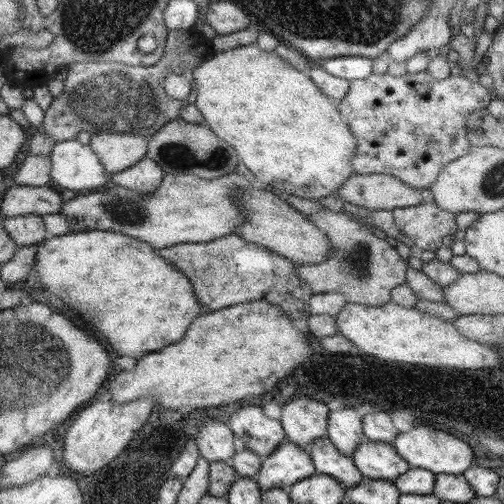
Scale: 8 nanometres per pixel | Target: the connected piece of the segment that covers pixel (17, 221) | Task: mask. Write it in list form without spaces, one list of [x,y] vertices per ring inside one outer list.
[[[29,214],[4,218],[1,226],[19,247],[37,245],[47,237],[41,215]]]

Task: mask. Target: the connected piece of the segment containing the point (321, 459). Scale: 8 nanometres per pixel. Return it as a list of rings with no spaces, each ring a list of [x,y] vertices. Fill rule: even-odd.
[[[326,436],[315,439],[310,445],[309,456],[316,473],[327,474],[342,484],[345,489],[365,480],[365,477],[353,464],[353,459],[339,453]]]

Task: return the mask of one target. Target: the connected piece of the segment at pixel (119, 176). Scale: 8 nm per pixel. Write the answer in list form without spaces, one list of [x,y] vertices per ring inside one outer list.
[[[141,158],[136,164],[110,176],[115,185],[133,190],[137,194],[154,192],[166,173],[149,158]]]

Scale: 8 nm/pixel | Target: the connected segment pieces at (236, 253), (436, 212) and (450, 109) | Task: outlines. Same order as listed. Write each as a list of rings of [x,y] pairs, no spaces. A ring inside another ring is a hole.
[[[235,233],[209,242],[186,242],[157,249],[157,255],[175,265],[188,278],[195,299],[207,311],[263,299],[281,307],[291,320],[305,319],[310,314],[309,302],[314,294],[307,282],[300,280],[295,273],[295,265],[287,258],[247,242]]]
[[[431,200],[415,206],[394,208],[392,218],[397,229],[414,242],[414,251],[435,252],[445,236],[454,234],[454,215],[437,207]]]
[[[426,70],[407,72],[401,76],[371,73],[367,78],[349,81],[345,96],[333,102],[357,141],[356,154],[353,154],[350,161],[355,175],[389,174],[410,188],[427,190],[437,179],[443,166],[470,152],[471,144],[467,140],[465,121],[471,111],[486,108],[490,101],[489,93],[489,88],[477,81],[471,82],[467,76],[449,75],[435,80]],[[418,82],[429,82],[429,91],[418,94],[414,88]]]

